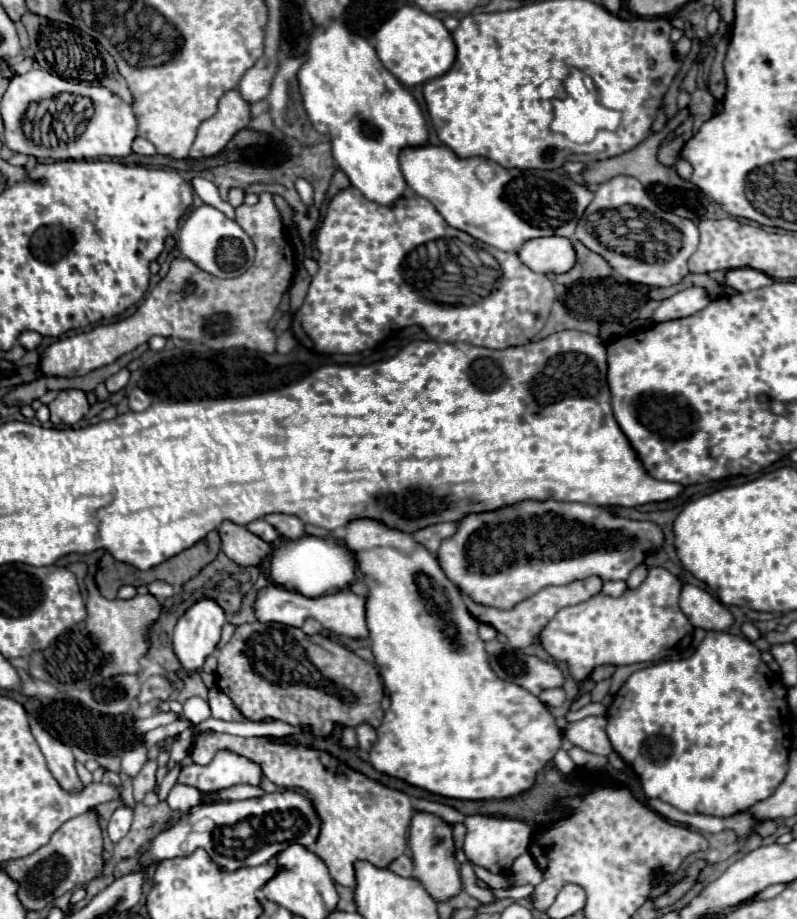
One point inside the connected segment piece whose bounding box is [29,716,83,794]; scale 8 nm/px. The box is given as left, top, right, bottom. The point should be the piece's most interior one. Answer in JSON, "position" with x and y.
{"position":[59,759]}

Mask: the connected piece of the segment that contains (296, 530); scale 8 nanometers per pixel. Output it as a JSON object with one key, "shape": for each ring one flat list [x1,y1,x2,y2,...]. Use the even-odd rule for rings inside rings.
{"shape":[[267,514,265,520,283,536,283,538,301,538,305,534,305,524,297,516,287,514]]}

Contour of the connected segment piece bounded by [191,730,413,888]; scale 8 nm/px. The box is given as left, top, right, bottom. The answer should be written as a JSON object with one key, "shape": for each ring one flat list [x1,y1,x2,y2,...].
{"shape":[[199,732,193,740,191,758,195,764,209,764,219,750,231,750,261,764,263,774,287,790,305,790,307,798,317,806,321,818,321,834,313,844,313,852,327,864,331,878,347,888,355,886,355,860,369,860,375,866,387,866,407,846,407,828,413,818,411,798,405,792,387,788,365,774,349,768,329,752,303,744,275,742,273,738,241,738,221,732]]}

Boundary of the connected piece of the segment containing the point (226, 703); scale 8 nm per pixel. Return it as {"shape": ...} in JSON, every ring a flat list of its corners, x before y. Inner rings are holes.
{"shape":[[209,688,209,708,213,718,221,718,221,720,239,720,245,722,245,718,241,716,241,712,233,706,231,698,227,694,223,694,219,688]]}

